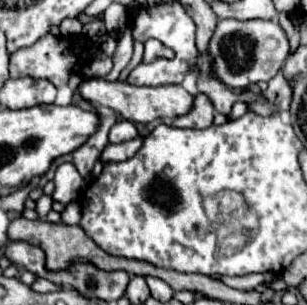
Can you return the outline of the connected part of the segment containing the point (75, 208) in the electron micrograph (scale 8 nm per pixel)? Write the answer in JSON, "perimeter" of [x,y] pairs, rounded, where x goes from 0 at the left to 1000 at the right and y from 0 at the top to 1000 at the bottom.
{"perimeter":[[[244,659],[244,666],[225,666],[218,685],[199,698],[205,705],[205,731],[218,738],[257,738],[257,718],[264,718],[264,672]]]}

